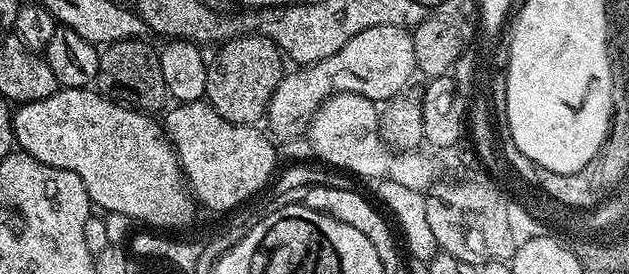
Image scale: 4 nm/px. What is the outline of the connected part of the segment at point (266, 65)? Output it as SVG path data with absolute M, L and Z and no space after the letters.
M261 35L242 36L218 47L206 74L206 100L221 117L234 124L256 125L267 107L281 77L285 74L283 55L271 40Z

